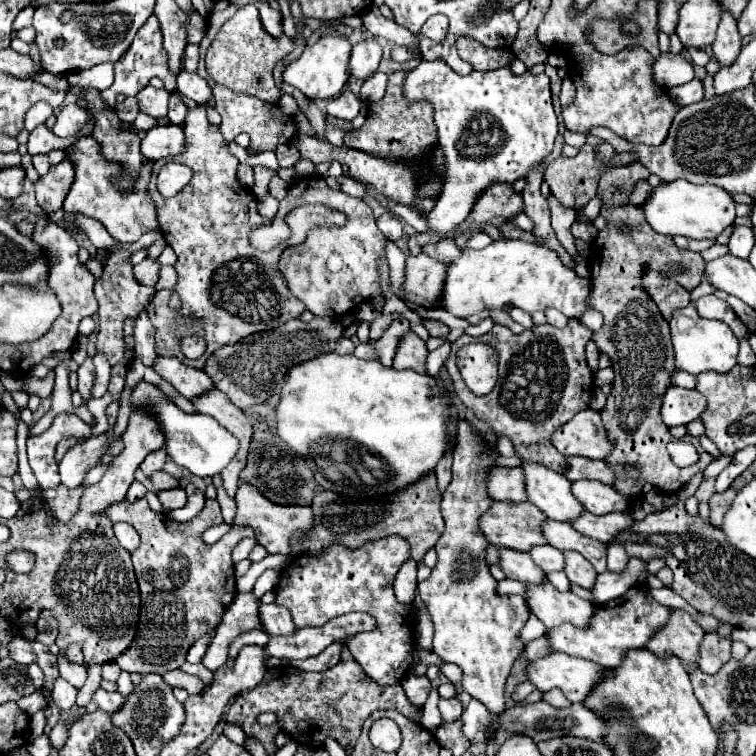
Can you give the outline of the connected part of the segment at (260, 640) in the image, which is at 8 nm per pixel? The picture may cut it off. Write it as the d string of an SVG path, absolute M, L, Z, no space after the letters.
M260 630L246 632L246 634L238 636L238 638L232 642L232 646L230 646L230 658L236 658L238 652L242 650L242 646L252 644L252 646L260 646L260 648L264 648L264 644L268 644L268 640L270 640L270 636L268 636L266 632L260 632Z

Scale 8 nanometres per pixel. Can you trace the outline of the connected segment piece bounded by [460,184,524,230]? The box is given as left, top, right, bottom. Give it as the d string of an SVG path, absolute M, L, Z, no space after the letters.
M494 184L480 196L472 214L460 224L460 228L462 230L476 228L496 216L510 220L510 218L518 216L520 212L524 212L524 202L522 202L520 194L514 194L508 184Z

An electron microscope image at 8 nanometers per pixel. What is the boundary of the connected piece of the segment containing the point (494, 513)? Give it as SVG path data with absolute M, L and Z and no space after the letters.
M492 502L490 510L480 518L480 528L492 546L530 552L534 546L548 544L542 534L542 520L546 520L544 512L532 502Z

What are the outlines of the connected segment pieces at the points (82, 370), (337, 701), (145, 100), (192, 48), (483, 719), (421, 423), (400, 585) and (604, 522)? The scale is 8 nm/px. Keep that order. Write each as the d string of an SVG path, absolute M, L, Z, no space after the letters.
M86 358L86 362L78 368L78 392L82 394L82 400L88 402L92 396L92 386L94 386L94 364L92 358Z
M350 658L324 672L302 672L290 666L268 668L264 680L256 688L236 696L230 712L226 714L226 722L242 726L248 736L256 736L256 710L272 710L280 716L280 724L272 726L274 734L284 732L294 742L310 748L322 748L326 738L334 738L340 746L352 748L360 736L364 720L382 708L394 708L412 722L420 724L422 712L414 710L400 684L376 684L370 676L366 676L360 664Z
M146 86L144 90L138 92L136 98L138 98L140 110L142 110L144 114L150 114L150 116L154 116L154 118L166 116L170 94L168 94L164 88L156 90L156 88L152 88L152 86Z
M188 44L186 46L186 60L184 60L184 70L196 72L198 68L198 44Z
M470 700L470 706L464 708L462 714L462 732L468 736L470 742L486 742L486 728L490 724L490 712L484 708L482 702Z
M322 354L316 356L304 364L294 366L288 376L286 376L286 384L282 388L282 400L276 408L276 422L278 422L278 436L298 454L306 460L306 466L314 472L316 482L330 492L342 494L342 496L350 496L350 498L372 498L372 496L386 496L392 492L398 492L400 488L406 488L408 484L414 484L416 480L420 480L420 476L426 476L428 472L436 470L436 464L440 462L440 458L450 450L456 448L456 426L452 422L450 416L450 408L448 408L448 400L442 396L436 378L428 376L428 374L418 374L414 370L394 370L394 368L384 368L378 360L370 362L370 360L360 360L356 356L338 356L338 354Z
M408 560L396 580L393 582L393 589L398 602L404 602L404 604L410 604L414 600L414 594L416 594L416 562L414 560Z
M584 512L584 516L572 522L572 526L580 530L584 536L590 536L604 544L614 540L620 532L632 528L632 524L634 524L634 518L630 512L612 512L604 516L594 516L590 512Z

